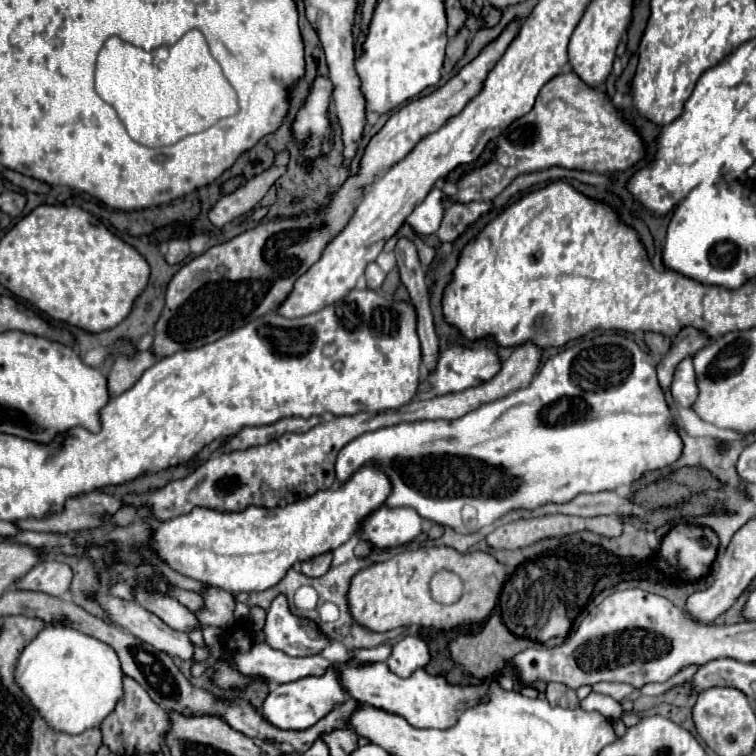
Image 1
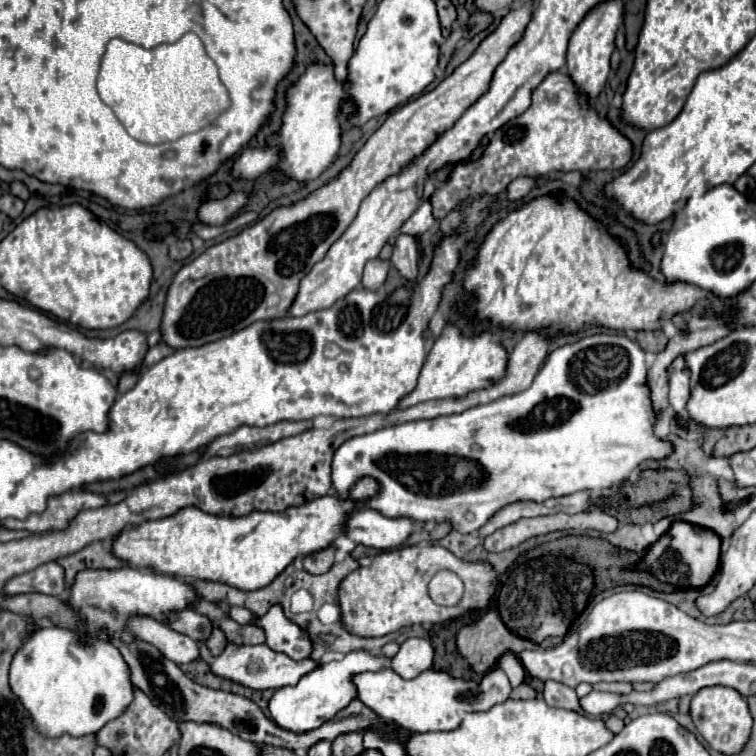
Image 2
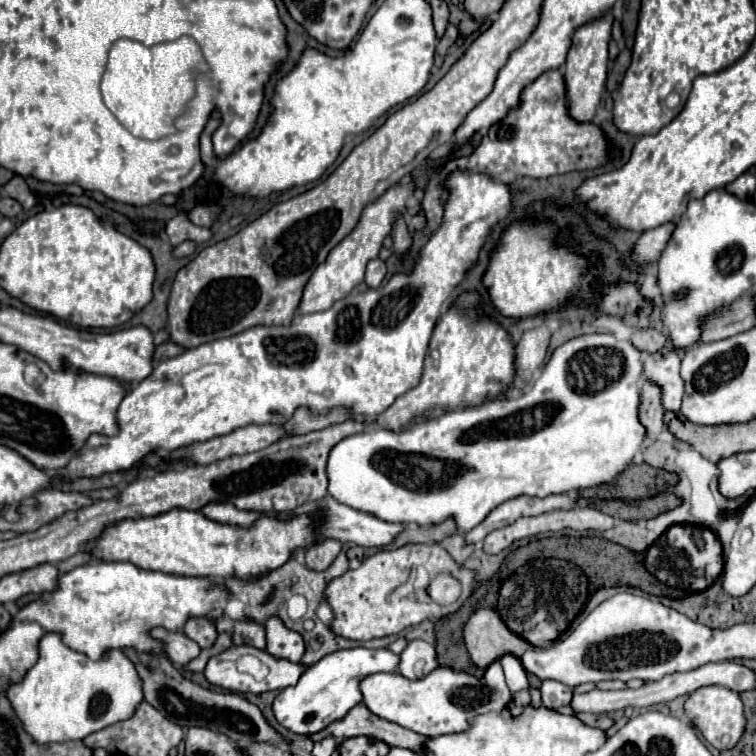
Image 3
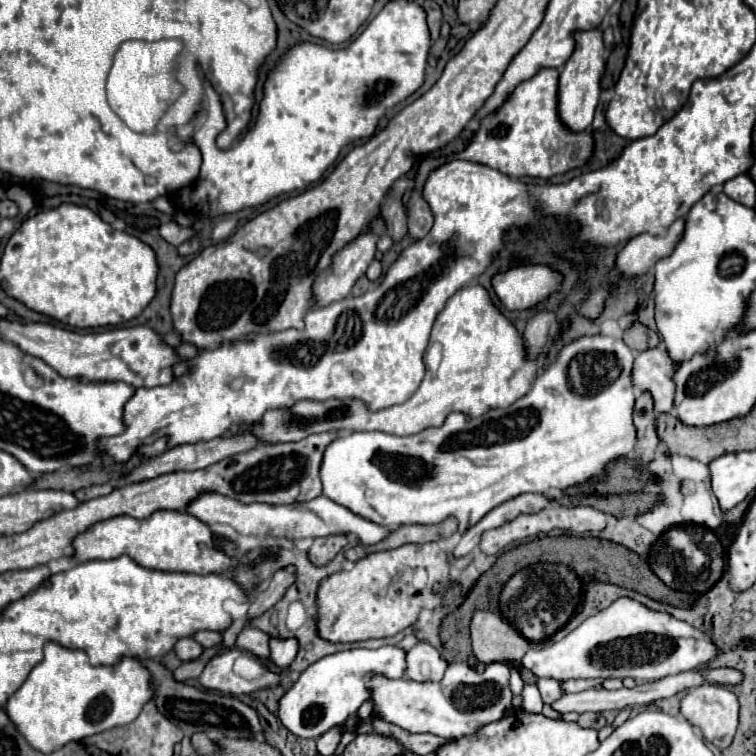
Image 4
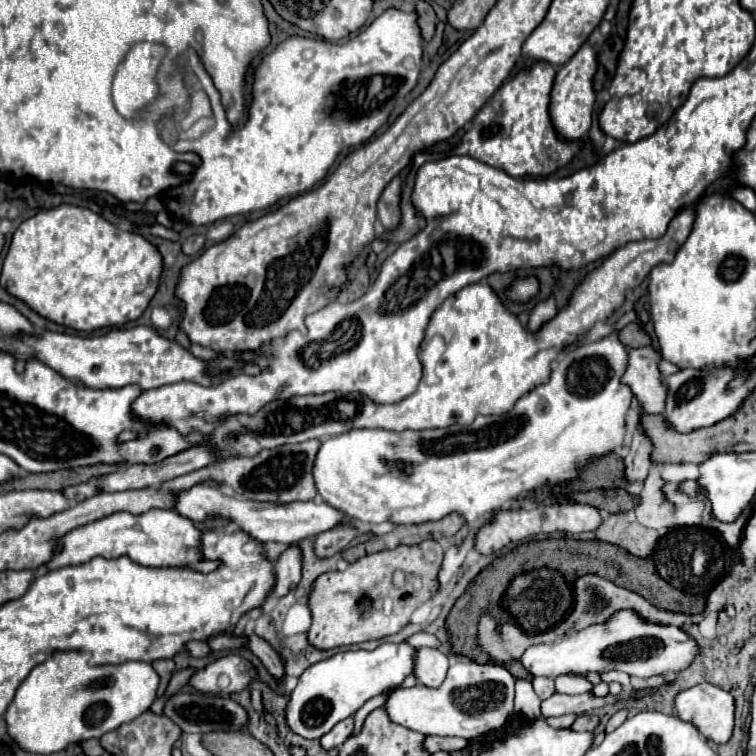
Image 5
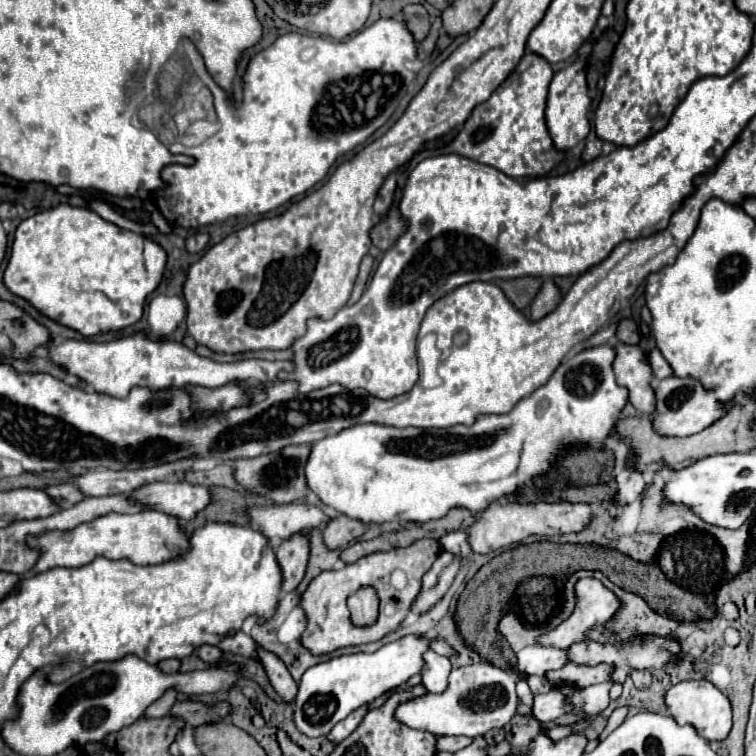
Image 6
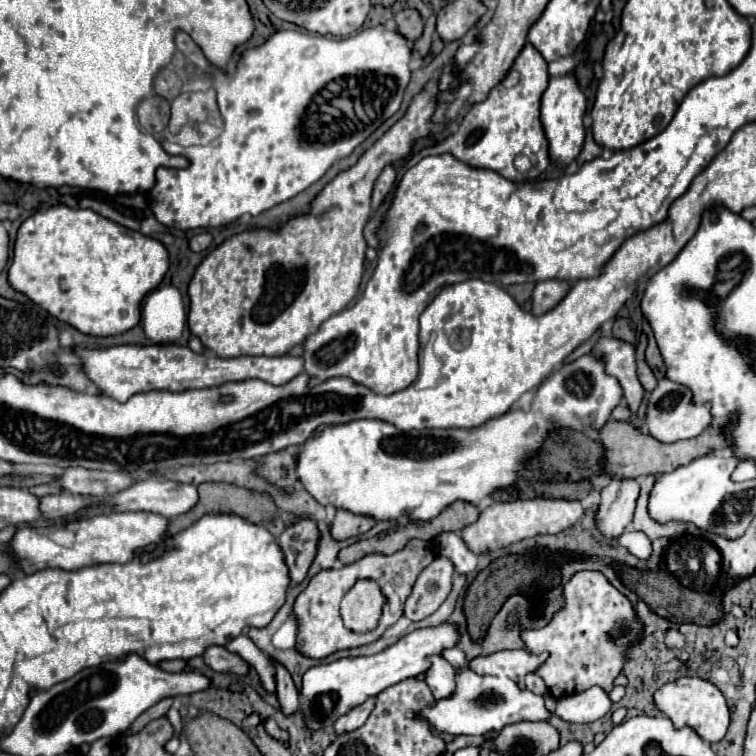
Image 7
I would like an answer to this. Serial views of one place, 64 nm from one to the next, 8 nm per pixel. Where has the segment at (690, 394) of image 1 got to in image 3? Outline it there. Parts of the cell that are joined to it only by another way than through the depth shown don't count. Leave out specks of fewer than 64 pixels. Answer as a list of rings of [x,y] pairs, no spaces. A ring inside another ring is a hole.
[[[654,352],[642,360],[642,378],[654,382],[662,390],[662,406],[670,412],[680,410],[680,400],[684,396],[684,382],[680,380],[680,360],[682,356],[676,352],[668,352],[666,356]]]

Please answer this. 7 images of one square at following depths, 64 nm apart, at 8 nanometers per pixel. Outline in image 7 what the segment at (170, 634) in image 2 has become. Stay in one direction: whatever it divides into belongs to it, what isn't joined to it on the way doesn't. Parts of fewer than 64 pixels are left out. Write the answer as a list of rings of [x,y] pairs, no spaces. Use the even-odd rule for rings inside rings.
[[[224,646],[206,648],[204,662],[216,672],[226,672],[226,674],[236,674],[236,676],[246,676],[250,670],[250,664],[246,660],[242,660],[234,652],[228,652]]]

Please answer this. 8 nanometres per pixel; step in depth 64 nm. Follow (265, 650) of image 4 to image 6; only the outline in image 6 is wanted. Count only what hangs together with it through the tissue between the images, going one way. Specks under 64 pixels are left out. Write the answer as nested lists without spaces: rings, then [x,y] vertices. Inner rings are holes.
[[[258,648],[258,656],[262,660],[262,666],[264,666],[274,690],[280,694],[280,698],[284,702],[292,704],[296,698],[296,692],[298,692],[298,684],[292,680],[284,662],[278,656],[274,656],[272,652],[264,652],[264,648]]]

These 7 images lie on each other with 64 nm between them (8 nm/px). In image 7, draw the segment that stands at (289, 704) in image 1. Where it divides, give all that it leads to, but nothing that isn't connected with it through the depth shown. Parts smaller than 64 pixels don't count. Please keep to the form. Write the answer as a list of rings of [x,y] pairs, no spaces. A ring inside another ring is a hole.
[[[442,622],[430,628],[418,628],[408,636],[400,638],[396,644],[386,648],[374,656],[358,656],[358,658],[340,658],[330,664],[318,664],[304,674],[302,690],[300,690],[300,708],[306,720],[306,726],[312,730],[320,730],[324,722],[334,724],[348,708],[362,704],[368,696],[378,696],[384,688],[402,682],[406,678],[418,676],[430,668],[430,656],[440,656],[446,648],[454,648],[460,642],[460,632],[456,624]]]

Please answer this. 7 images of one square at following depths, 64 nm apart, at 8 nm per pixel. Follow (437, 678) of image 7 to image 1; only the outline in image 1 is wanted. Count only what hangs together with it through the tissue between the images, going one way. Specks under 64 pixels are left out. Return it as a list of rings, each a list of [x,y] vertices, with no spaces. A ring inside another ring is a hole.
[[[406,636],[394,646],[392,656],[388,658],[388,668],[398,676],[408,678],[414,670],[424,668],[428,662],[430,662],[428,644],[422,638]]]

